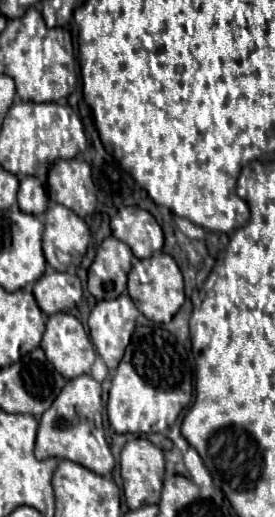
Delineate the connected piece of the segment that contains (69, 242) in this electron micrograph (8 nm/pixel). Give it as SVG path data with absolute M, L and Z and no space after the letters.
M50 205L44 213L44 237L42 237L42 249L46 255L46 261L58 269L56 249L70 253L70 255L84 255L90 243L90 229L84 223L82 217L78 217L74 211L68 211L64 205Z

